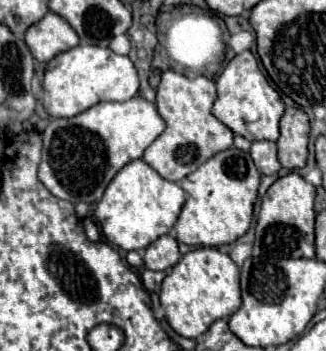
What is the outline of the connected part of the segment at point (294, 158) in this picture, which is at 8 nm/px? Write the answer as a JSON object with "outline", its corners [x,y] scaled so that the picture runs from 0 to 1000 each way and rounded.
{"outline":[[[887,305],[862,339],[862,390],[850,396],[856,464],[880,481],[923,481],[942,464],[948,333],[929,311]]]}

